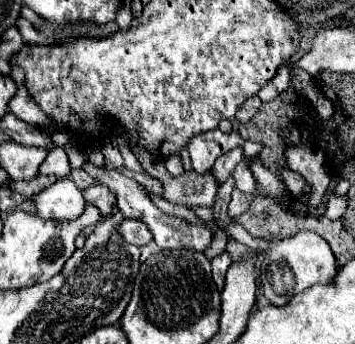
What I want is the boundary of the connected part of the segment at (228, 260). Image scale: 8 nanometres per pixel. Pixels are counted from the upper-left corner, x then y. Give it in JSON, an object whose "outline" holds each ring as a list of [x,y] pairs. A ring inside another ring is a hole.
{"outline":[[[224,251],[224,253],[220,253],[218,257],[214,257],[210,263],[212,263],[212,277],[214,277],[214,283],[216,283],[218,289],[222,291],[222,289],[224,289],[226,271],[228,271],[228,267],[232,265],[232,257]]]}

